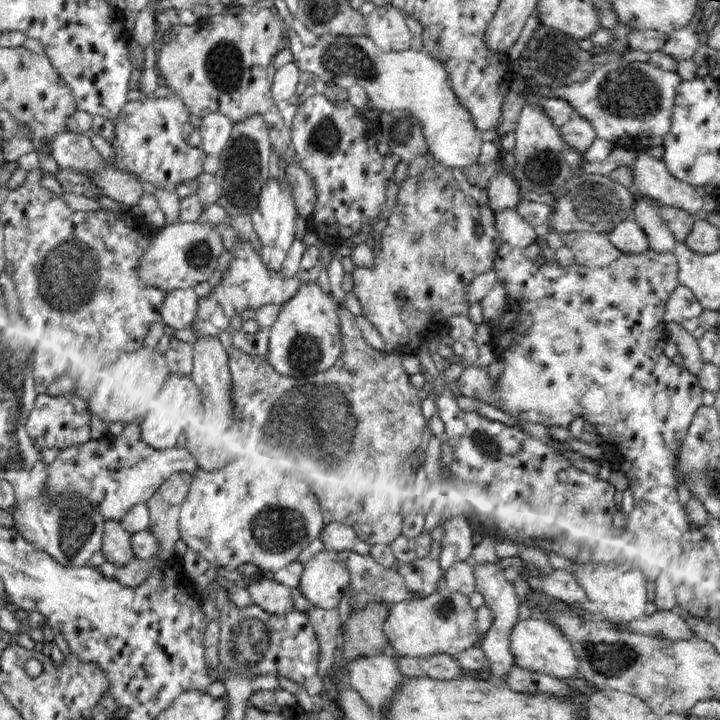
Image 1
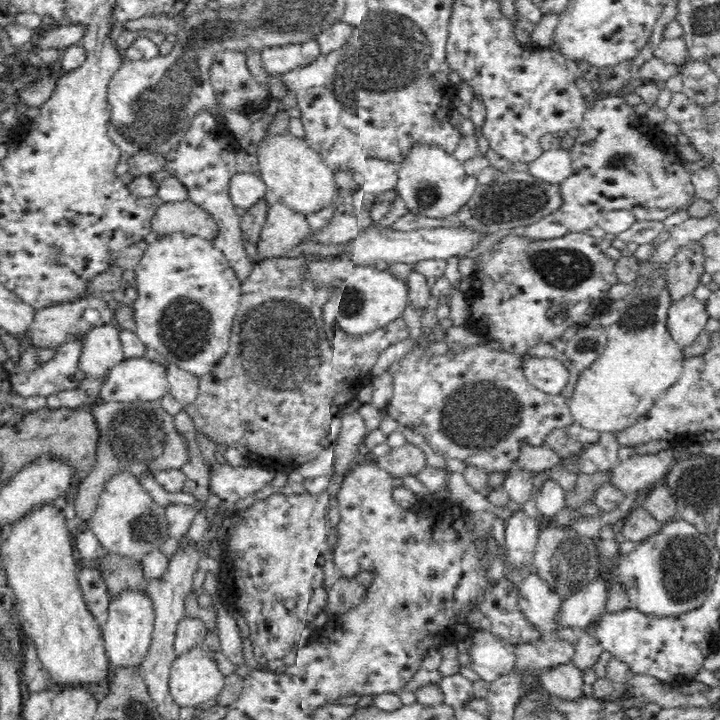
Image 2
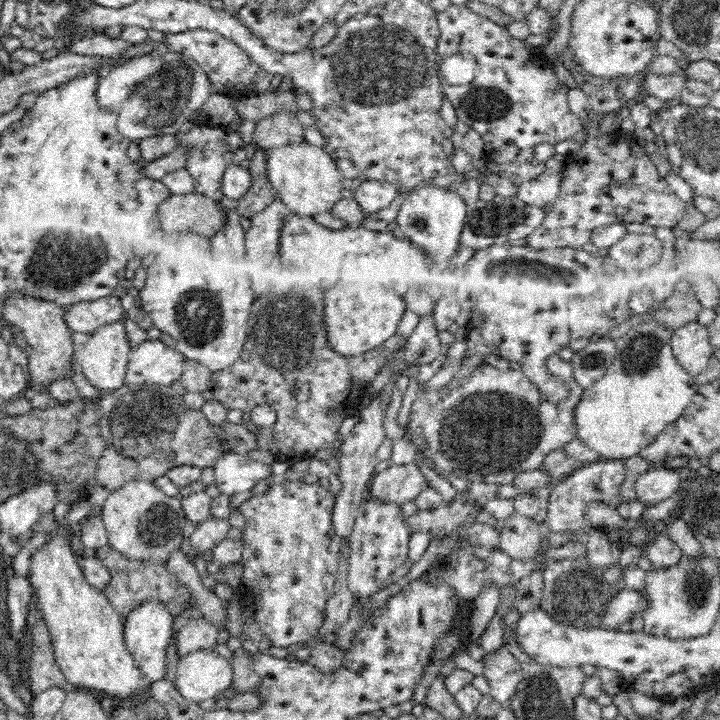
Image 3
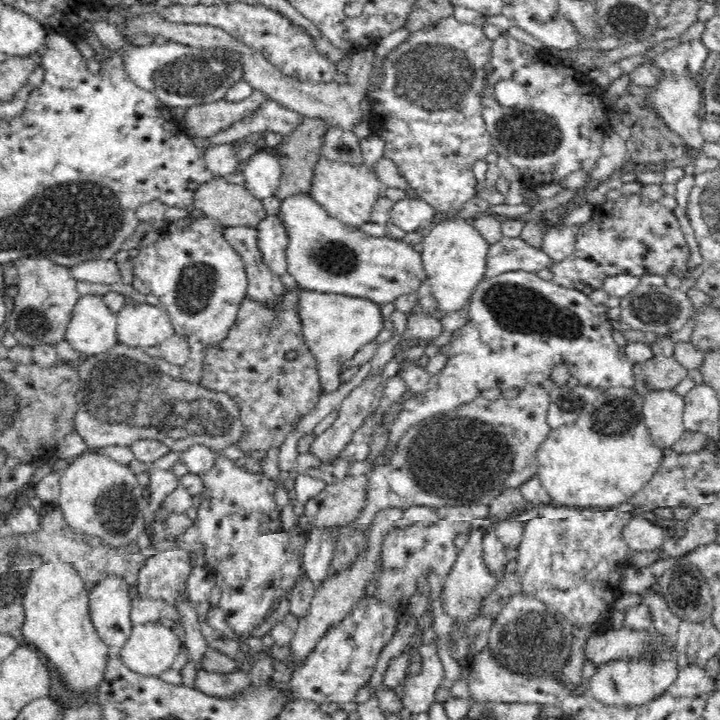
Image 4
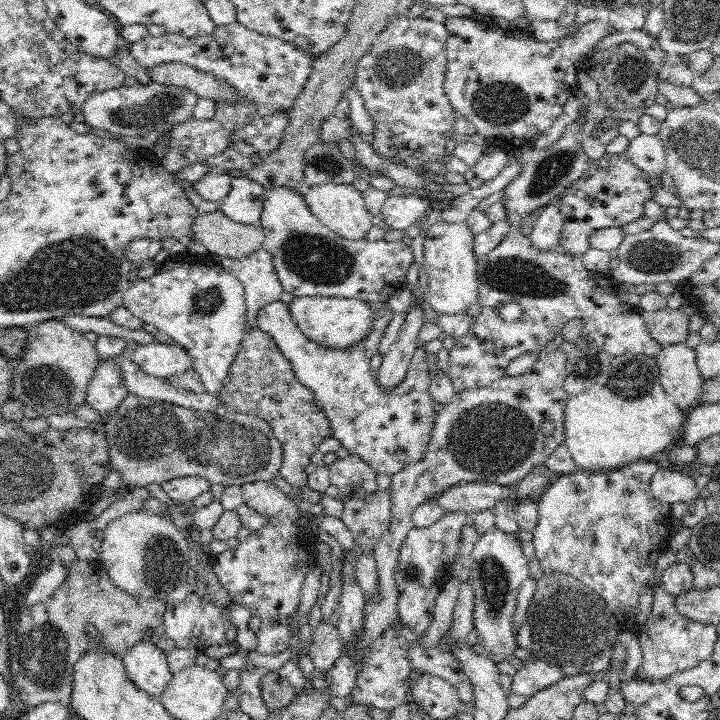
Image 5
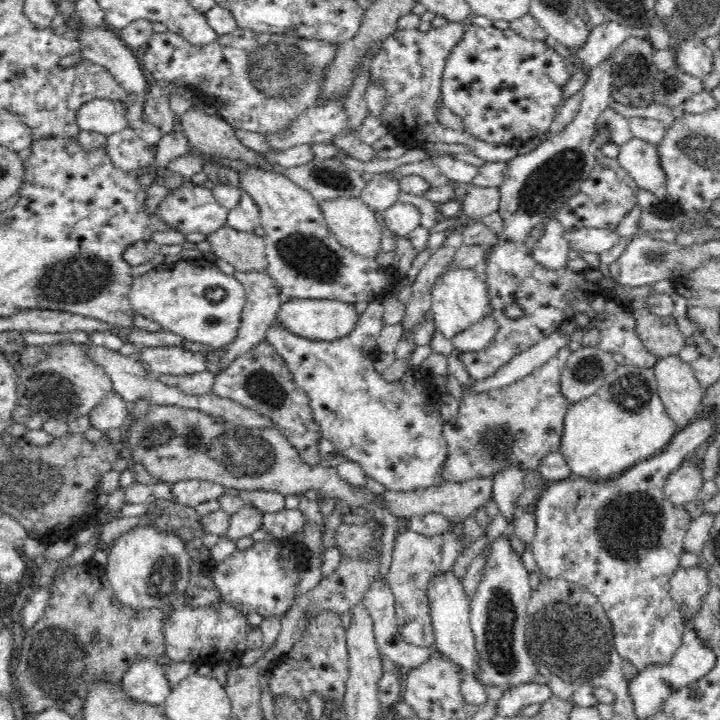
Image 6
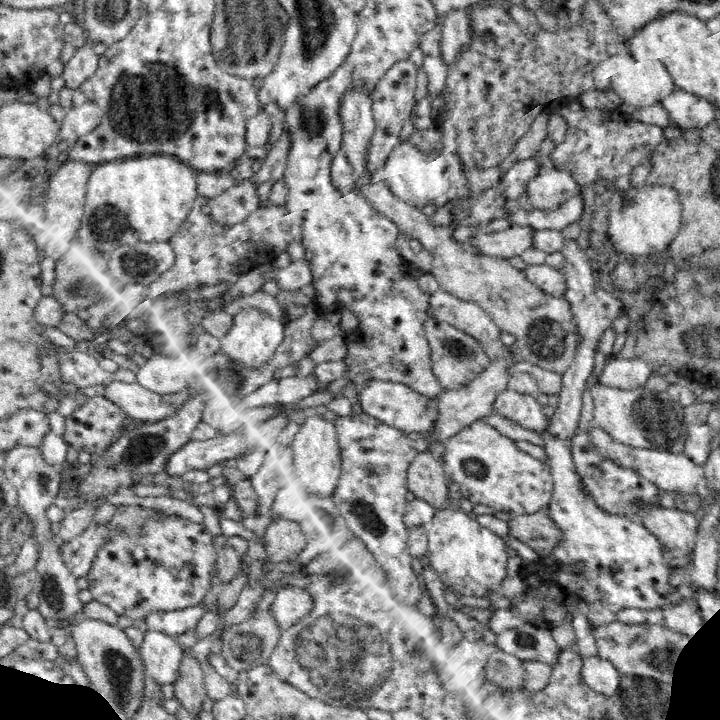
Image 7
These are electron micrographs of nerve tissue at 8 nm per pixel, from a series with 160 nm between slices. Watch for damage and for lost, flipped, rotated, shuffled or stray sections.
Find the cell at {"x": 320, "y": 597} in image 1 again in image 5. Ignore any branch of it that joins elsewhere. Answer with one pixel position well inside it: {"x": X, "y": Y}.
{"x": 162, "y": 360}

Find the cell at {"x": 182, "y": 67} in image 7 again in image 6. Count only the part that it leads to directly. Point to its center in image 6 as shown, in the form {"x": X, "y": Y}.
{"x": 621, "y": 538}

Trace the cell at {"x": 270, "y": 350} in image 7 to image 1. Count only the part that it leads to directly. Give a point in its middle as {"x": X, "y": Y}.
{"x": 182, "y": 254}

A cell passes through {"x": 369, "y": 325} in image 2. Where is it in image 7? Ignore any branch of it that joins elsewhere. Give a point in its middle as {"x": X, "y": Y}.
{"x": 397, "y": 405}

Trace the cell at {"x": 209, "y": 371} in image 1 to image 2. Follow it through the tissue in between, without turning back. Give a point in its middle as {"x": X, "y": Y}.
{"x": 343, "y": 228}

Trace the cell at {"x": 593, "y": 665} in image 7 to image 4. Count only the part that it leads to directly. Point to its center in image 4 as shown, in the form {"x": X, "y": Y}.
{"x": 17, "y": 35}

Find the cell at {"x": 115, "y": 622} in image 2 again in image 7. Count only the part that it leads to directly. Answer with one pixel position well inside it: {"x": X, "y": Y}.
{"x": 688, "y": 110}

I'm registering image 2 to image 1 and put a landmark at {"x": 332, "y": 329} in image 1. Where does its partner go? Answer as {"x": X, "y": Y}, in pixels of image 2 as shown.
{"x": 384, "y": 319}

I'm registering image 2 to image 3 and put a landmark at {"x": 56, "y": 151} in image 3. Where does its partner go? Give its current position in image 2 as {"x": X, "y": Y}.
{"x": 63, "y": 165}

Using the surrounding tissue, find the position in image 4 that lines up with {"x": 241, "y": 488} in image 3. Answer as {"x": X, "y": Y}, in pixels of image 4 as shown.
{"x": 201, "y": 465}

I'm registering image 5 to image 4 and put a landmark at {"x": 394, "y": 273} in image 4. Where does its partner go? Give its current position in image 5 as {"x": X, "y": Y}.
{"x": 389, "y": 265}

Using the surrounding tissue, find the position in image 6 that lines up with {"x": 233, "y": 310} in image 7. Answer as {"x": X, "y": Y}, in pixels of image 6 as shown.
{"x": 495, "y": 351}

